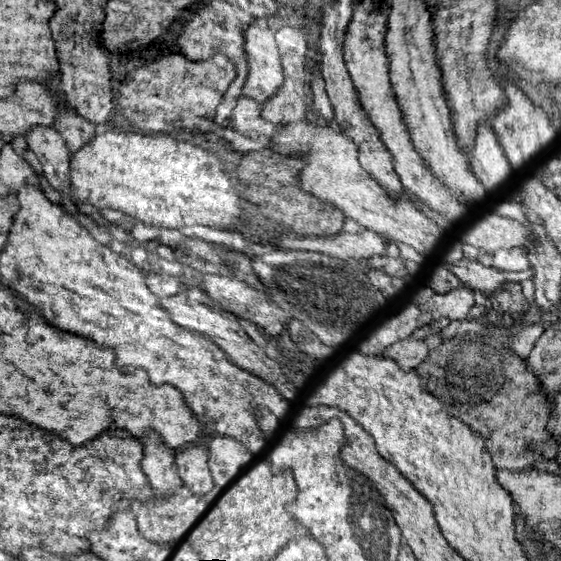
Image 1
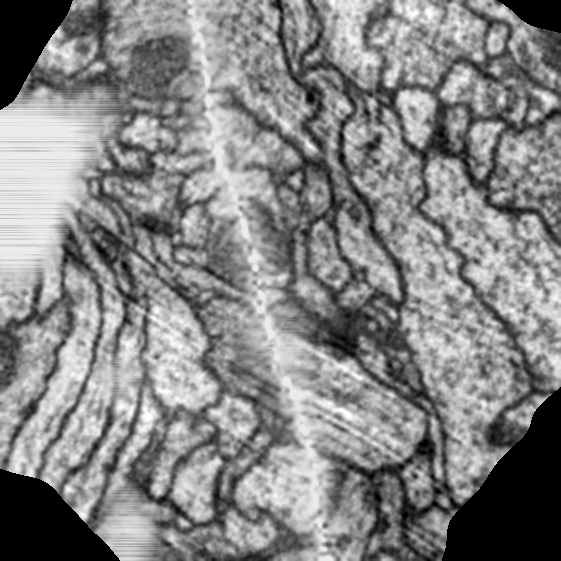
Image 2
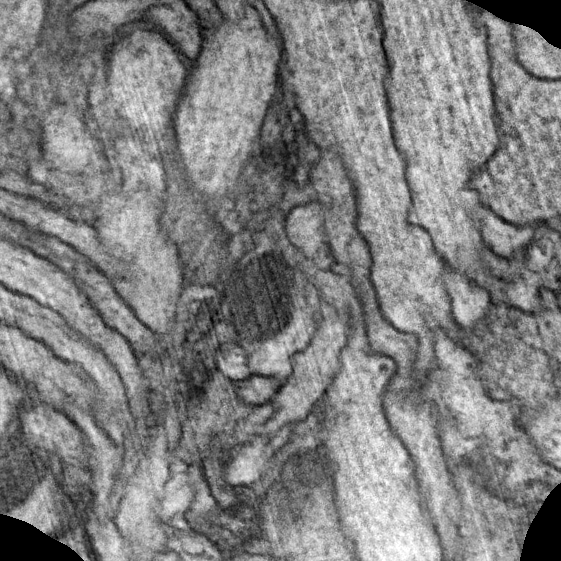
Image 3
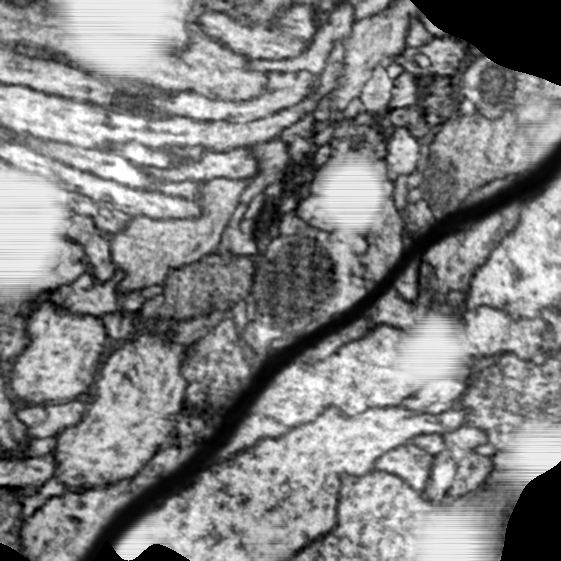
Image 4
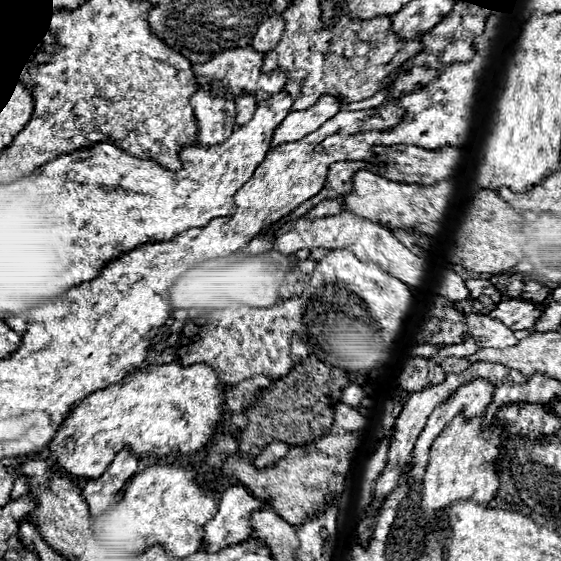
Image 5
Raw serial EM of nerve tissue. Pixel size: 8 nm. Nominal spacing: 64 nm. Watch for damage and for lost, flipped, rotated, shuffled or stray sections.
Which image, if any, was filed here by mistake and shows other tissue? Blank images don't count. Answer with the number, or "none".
none

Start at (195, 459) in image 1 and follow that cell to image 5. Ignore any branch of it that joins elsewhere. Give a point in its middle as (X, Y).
(246, 106)

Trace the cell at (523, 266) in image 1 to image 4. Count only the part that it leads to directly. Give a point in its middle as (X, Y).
(376, 94)

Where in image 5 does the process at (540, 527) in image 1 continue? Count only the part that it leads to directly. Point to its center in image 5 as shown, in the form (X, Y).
(553, 197)

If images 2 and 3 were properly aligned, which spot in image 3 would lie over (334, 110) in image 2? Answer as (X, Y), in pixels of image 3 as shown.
(399, 345)

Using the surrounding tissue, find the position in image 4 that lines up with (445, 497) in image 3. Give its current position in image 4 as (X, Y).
(512, 217)

